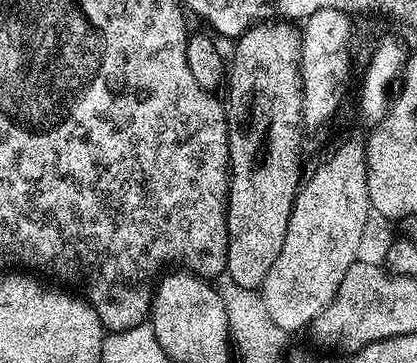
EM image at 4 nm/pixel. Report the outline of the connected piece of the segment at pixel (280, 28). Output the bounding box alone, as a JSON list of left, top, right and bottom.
[225,20,305,291]

